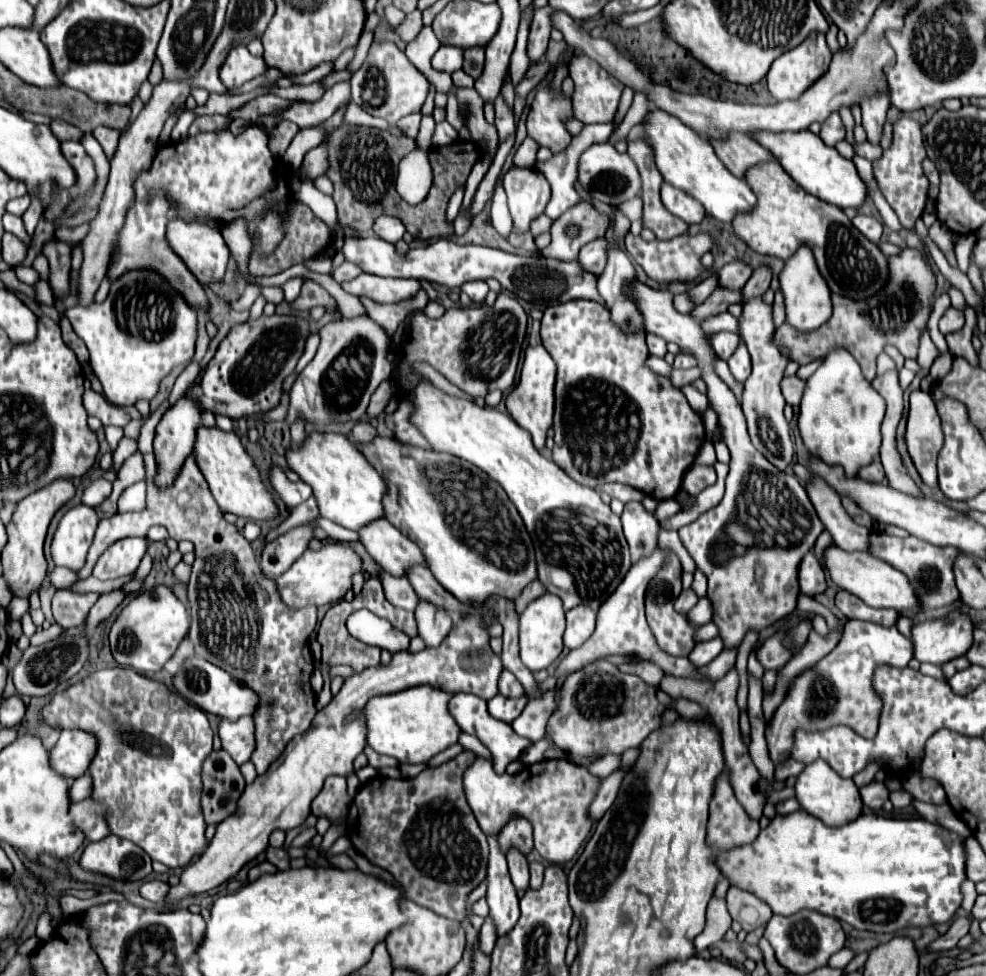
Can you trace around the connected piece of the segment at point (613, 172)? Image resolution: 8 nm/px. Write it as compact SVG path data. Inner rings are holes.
M594 144L586 148L578 158L578 182L582 190L586 190L590 196L594 196L600 202L606 202L610 206L618 206L630 198L634 198L640 192L640 174L636 164L630 160L628 154L618 154L612 144Z

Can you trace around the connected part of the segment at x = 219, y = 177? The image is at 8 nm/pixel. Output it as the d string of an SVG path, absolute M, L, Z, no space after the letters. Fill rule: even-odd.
M250 124L236 136L230 130L206 134L200 132L182 142L160 146L152 166L136 176L134 196L136 200L128 208L126 222L118 232L116 250L110 258L106 276L110 282L114 282L130 270L158 272L194 310L208 310L210 300L196 276L170 248L166 240L168 222L174 218L198 224L230 224L236 220L246 220L252 246L262 258L266 258L284 240L284 214L280 214L276 206L298 204L286 170L268 148L268 134L256 124ZM152 190L156 192L154 196L150 196Z

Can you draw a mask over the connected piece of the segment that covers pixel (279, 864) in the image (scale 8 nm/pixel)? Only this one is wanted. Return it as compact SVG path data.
M268 846L266 858L268 858L268 862L272 862L278 870L290 870L290 856L288 856L288 852L286 852L284 848L272 848L272 846Z

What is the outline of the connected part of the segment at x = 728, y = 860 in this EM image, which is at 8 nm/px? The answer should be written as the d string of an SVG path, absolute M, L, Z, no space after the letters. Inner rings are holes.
M796 810L792 814L786 816L776 816L768 828L760 830L758 840L754 840L754 844L746 844L746 848L734 848L730 852L724 852L718 856L718 866L722 868L722 874L730 880L732 886L744 888L752 894L756 894L758 898L762 898L774 914L782 914L782 916L790 916L802 908L808 910L816 910L820 914L826 916L834 916L842 922L848 922L852 928L856 930L868 930L868 932L878 932L878 934L896 934L902 932L906 928L924 928L924 926L936 926L936 924L948 924L954 920L956 910L962 906L962 882L966 880L966 836L958 834L958 832L950 832L938 824L932 824L924 818L910 818L910 820L894 820L894 818L886 818L882 814L860 814L856 820L844 824L844 826L826 826L822 820L810 816L804 810Z

